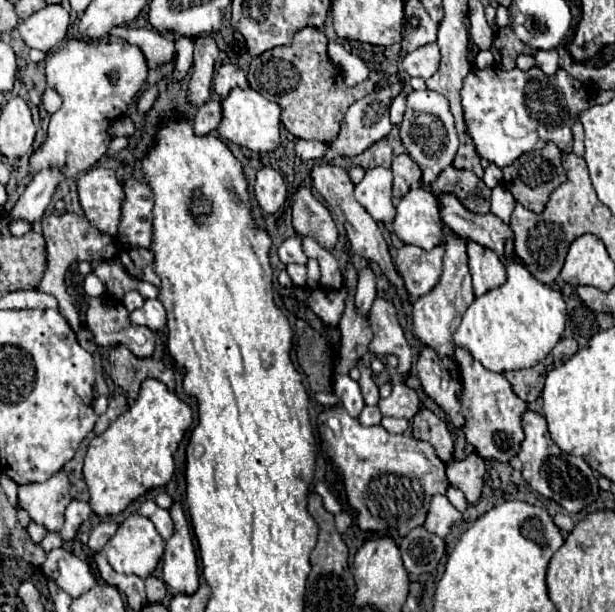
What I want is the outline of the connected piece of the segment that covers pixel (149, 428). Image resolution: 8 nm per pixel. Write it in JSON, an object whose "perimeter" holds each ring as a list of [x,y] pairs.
{"perimeter":[[[145,379],[135,405],[89,443],[83,479],[89,487],[93,513],[99,517],[117,515],[147,491],[163,487],[173,475],[173,453],[191,421],[193,413],[187,403],[167,391],[161,381]]]}

